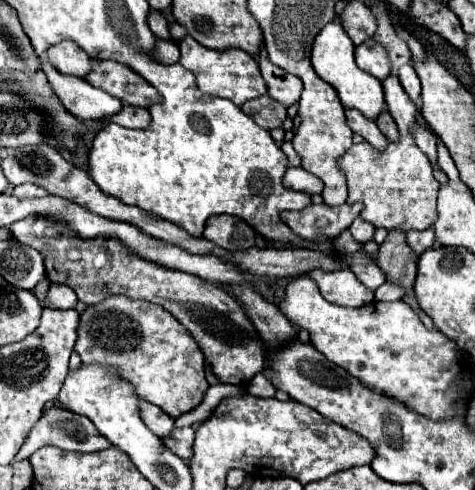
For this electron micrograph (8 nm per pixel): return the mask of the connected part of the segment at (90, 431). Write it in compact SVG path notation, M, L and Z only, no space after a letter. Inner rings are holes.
M48 408L44 412L44 416L38 420L38 424L32 428L30 436L26 438L26 444L20 448L20 452L16 454L16 460L24 460L30 458L30 454L34 454L38 448L42 446L58 446L62 450L68 452L98 452L104 448L110 448L112 444L102 438L96 430L96 426L86 418L86 416L78 416L78 414L70 414L70 410L58 410L58 408Z

